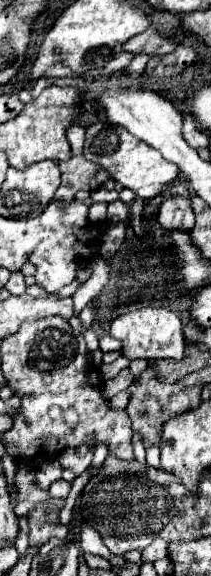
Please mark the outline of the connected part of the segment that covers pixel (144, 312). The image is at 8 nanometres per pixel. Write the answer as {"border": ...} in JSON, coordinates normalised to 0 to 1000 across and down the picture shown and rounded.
{"border":[[[692,530],[692,533],[635,533],[578,547],[559,547],[531,557],[521,568],[521,582],[550,589],[578,589],[588,602],[578,613],[607,623],[777,623],[777,620],[815,620],[815,623],[863,623],[872,620],[872,582],[863,582],[863,554],[787,536],[787,533],[749,533],[749,530]]]}

